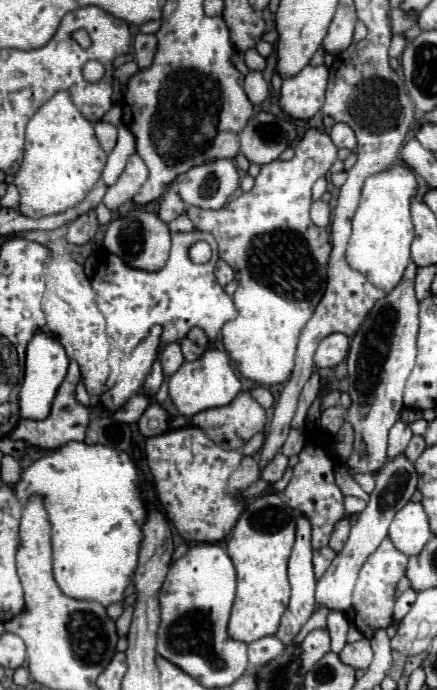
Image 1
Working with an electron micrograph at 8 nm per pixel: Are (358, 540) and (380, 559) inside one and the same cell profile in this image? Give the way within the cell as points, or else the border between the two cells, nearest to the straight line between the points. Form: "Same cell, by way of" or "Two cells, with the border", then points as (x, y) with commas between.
Two cells, with the border (352, 609), (352, 593), (358, 580), (359, 570), (367, 561), (367, 558), (379, 547), (379, 544), (388, 537)

